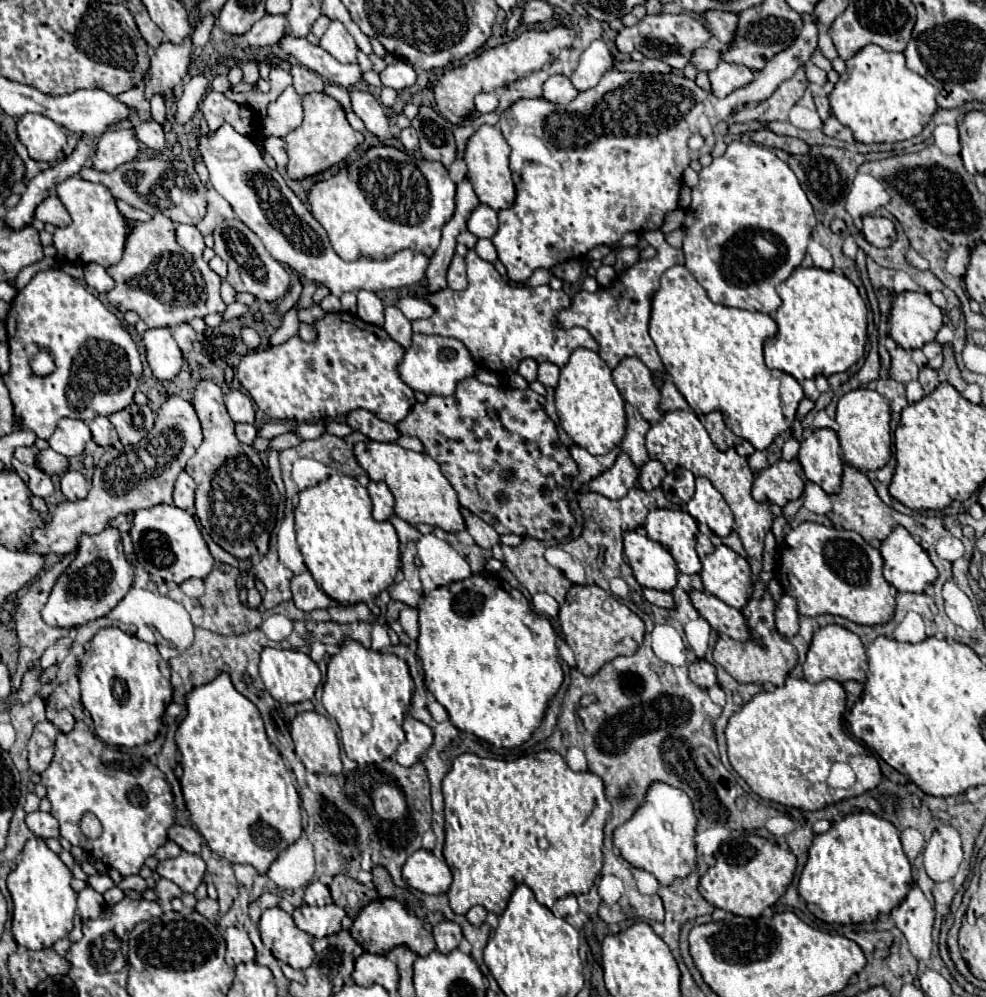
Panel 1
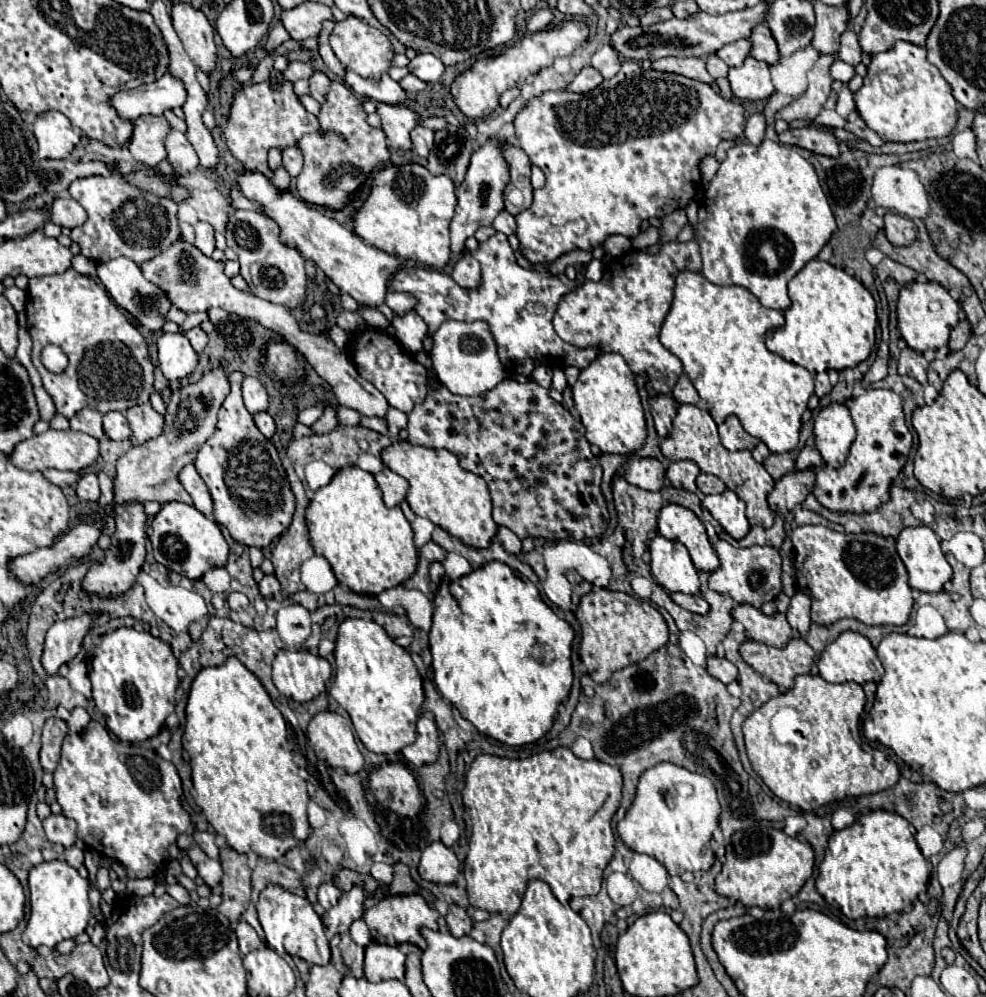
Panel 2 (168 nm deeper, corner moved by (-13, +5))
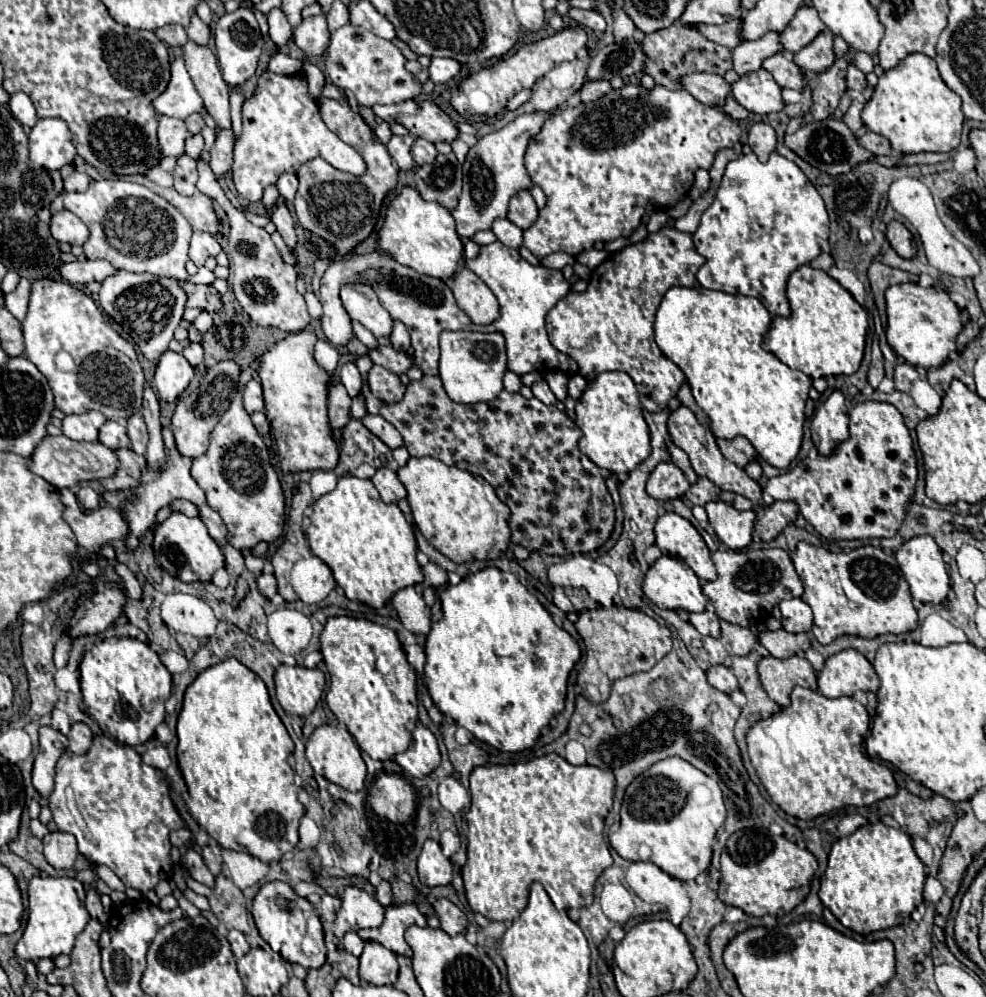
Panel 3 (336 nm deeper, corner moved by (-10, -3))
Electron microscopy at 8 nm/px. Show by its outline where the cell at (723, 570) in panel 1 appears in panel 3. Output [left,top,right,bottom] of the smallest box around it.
[702,548,802,628]

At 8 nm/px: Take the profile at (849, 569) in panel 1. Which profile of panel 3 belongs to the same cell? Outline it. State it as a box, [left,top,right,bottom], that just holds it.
[790,542,918,644]

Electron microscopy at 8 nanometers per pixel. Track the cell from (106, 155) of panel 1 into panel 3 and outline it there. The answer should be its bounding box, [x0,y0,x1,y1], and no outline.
[158,116,190,156]

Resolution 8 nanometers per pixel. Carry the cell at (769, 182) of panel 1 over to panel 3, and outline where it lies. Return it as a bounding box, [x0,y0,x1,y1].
[694,152,830,316]

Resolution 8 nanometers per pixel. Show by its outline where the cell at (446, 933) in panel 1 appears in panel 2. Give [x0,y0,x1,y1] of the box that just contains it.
[447,904,473,936]

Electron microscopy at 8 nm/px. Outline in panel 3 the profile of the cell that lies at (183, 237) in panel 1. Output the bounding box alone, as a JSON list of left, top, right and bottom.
[190,232,222,266]

